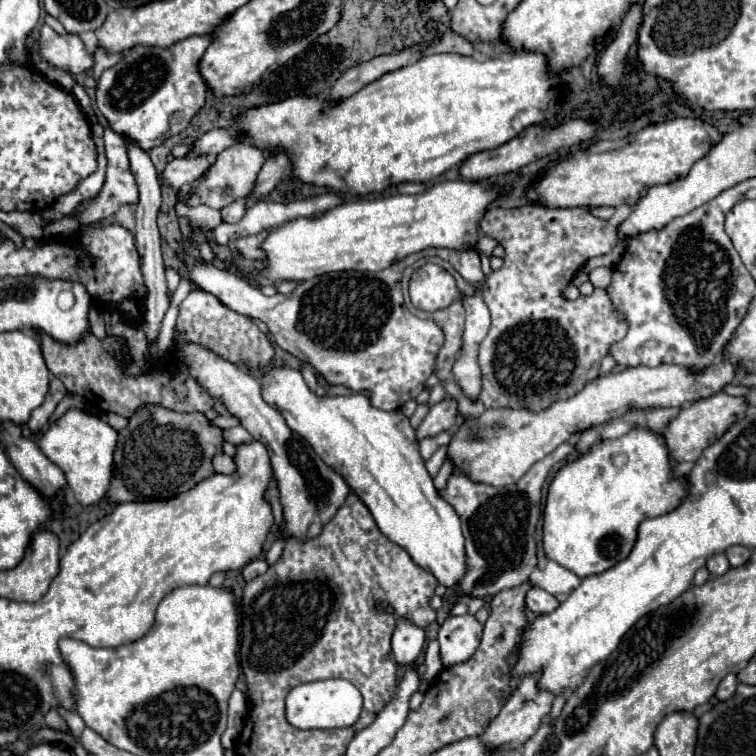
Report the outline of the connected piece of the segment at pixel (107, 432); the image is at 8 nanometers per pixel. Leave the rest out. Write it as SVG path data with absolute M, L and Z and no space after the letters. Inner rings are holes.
M68 410L42 434L40 448L56 466L62 468L74 498L82 506L96 506L106 496L112 480L112 456L116 450L116 440L118 432L98 416L90 416L82 410Z

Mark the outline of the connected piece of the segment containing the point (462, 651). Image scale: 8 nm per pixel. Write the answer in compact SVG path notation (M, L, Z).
M448 616L438 630L442 666L450 668L452 664L462 664L468 660L476 652L480 638L482 624L474 616Z

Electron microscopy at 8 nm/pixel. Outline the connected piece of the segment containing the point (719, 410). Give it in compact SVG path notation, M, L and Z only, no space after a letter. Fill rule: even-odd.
M724 392L708 396L704 400L692 402L692 406L684 406L676 418L672 418L666 426L666 446L670 452L670 460L674 462L696 462L706 446L716 442L730 424L740 420L746 410L746 398L734 398Z

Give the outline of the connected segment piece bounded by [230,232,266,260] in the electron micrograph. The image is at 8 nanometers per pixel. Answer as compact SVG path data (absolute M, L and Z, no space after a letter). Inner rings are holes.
M266 232L258 234L258 236L248 236L236 242L230 242L230 248L238 250L244 258L248 260L264 260L264 252L260 250L260 242L266 238Z

